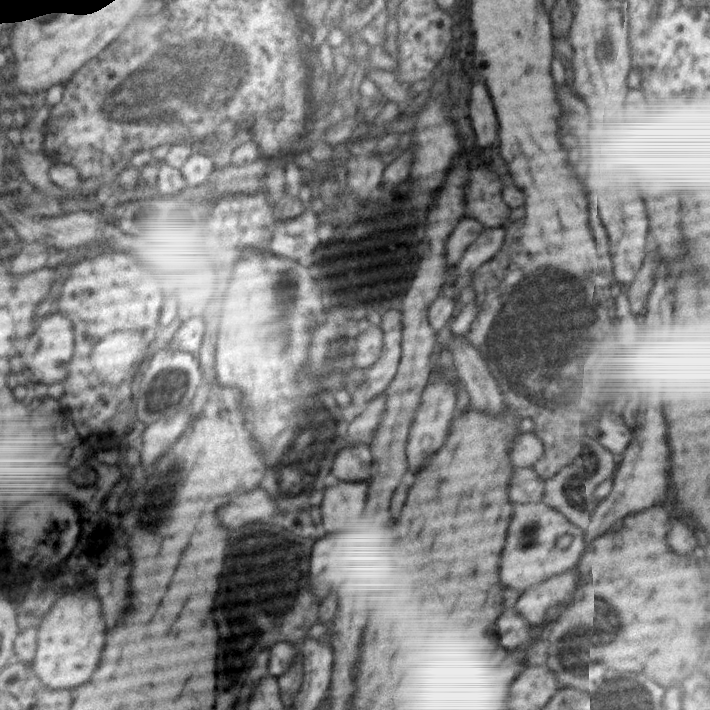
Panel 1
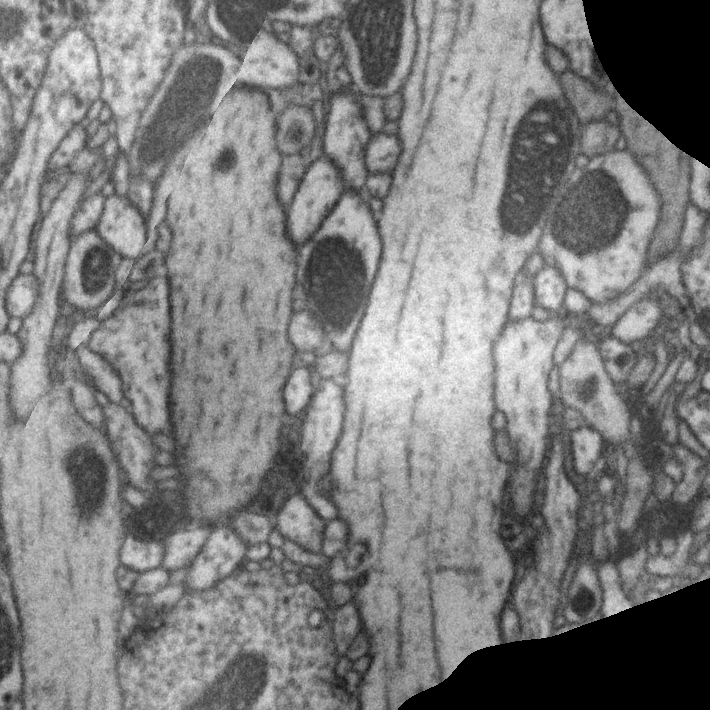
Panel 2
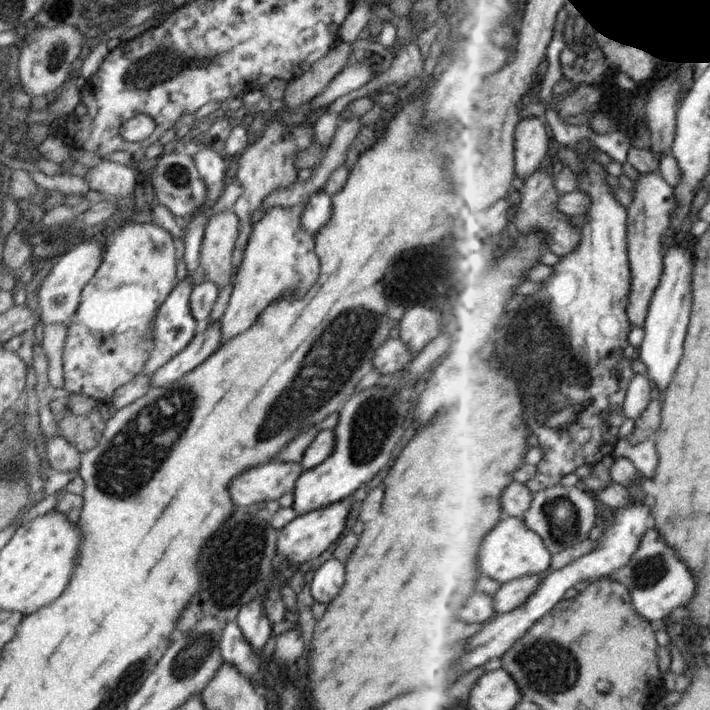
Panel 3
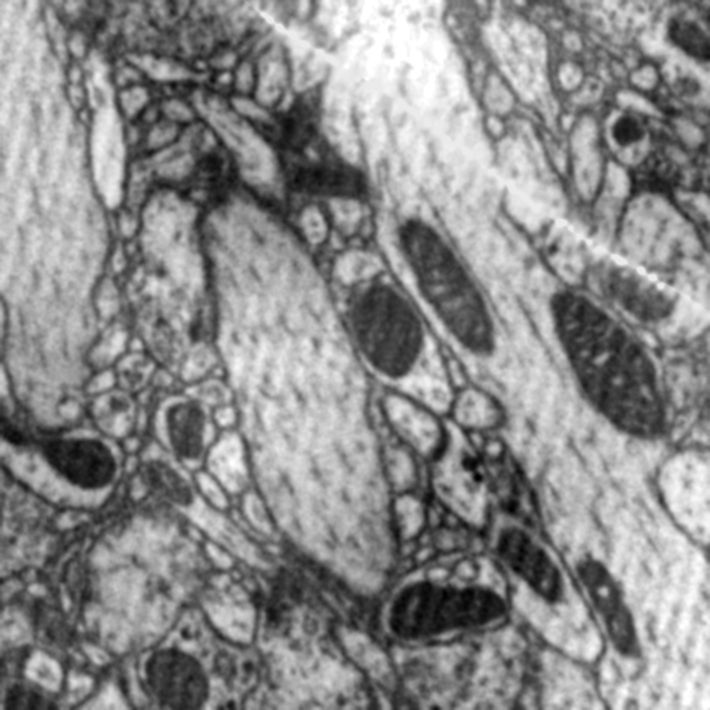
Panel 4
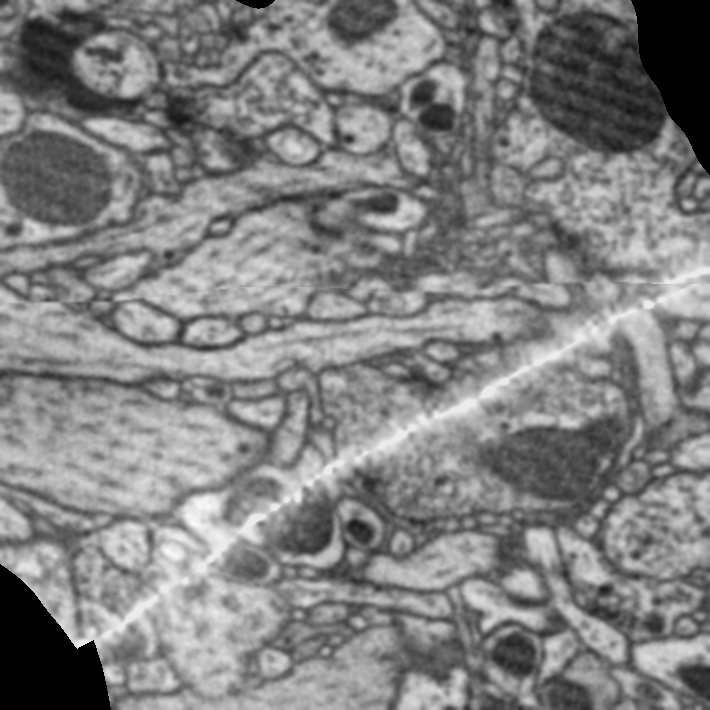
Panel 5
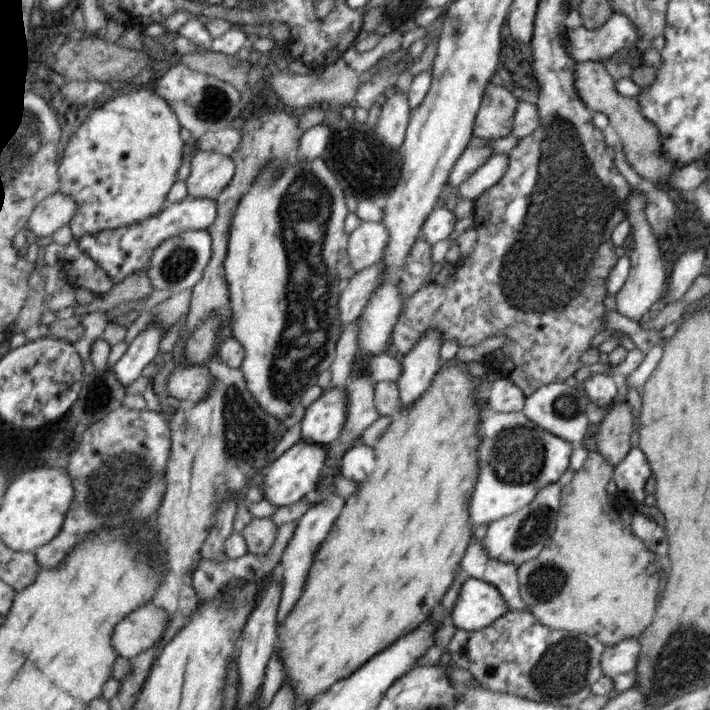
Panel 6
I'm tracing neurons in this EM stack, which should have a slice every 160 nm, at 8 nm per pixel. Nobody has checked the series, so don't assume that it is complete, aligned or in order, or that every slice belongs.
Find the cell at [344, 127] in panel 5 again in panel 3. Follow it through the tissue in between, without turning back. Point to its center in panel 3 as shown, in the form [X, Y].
[221, 237]

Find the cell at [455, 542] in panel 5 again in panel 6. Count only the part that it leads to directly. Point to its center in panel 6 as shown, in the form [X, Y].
[645, 281]

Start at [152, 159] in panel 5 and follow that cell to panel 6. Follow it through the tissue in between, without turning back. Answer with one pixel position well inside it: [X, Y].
[189, 385]

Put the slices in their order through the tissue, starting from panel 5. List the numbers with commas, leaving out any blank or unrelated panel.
5, 6, 1, 3, 4, 2

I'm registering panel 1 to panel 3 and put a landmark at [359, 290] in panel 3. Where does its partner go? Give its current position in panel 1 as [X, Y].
[346, 291]

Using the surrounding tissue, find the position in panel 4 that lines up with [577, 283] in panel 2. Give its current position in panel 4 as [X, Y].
[609, 239]

